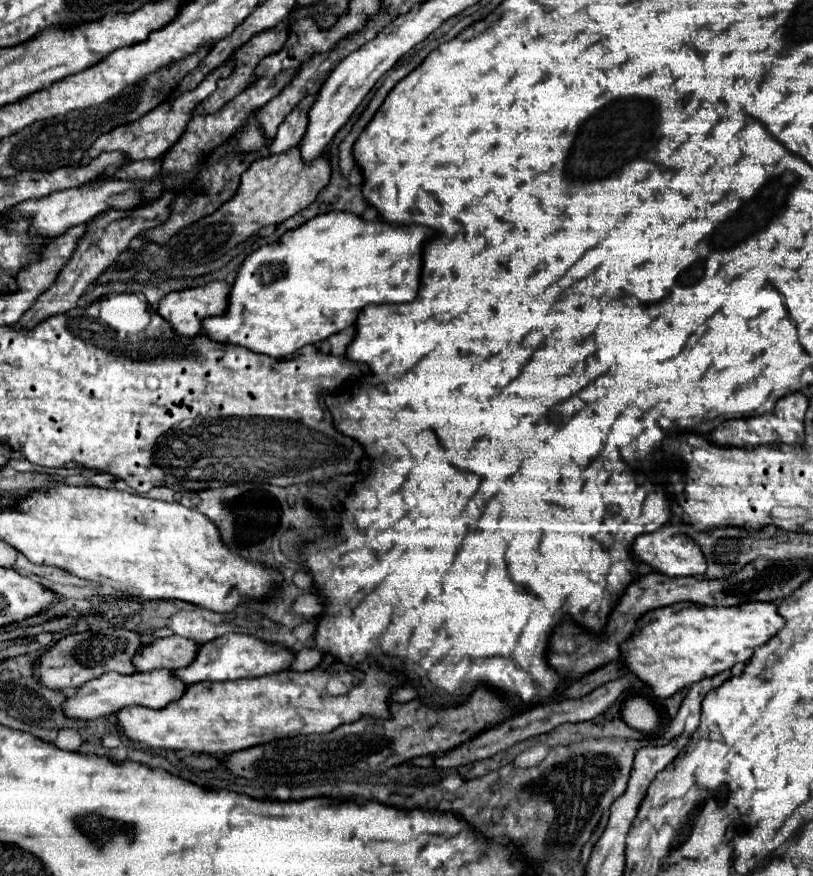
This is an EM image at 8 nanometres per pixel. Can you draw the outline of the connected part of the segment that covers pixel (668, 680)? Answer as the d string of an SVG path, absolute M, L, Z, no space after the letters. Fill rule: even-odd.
M751 602L731 608L687 606L673 612L673 606L657 608L639 618L633 636L621 646L625 666L653 688L659 698L667 698L683 686L731 670L737 662L749 662L755 648L771 640L785 626L777 604Z

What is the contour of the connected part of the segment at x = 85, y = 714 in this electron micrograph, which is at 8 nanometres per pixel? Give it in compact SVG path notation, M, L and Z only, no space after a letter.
M171 670L133 672L129 676L117 674L117 672L105 672L103 676L99 676L99 680L89 680L87 684L79 686L75 694L71 694L65 700L65 716L77 718L77 720L95 720L95 718L111 716L113 712L133 704L147 706L147 708L163 708L165 704L177 700L183 690L185 690L185 684L179 682Z

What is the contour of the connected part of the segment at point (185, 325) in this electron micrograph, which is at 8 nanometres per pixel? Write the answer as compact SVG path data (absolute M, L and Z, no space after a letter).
M209 282L179 292L171 292L161 298L157 314L161 314L179 336L195 336L201 332L201 320L219 316L227 308L227 294L231 286L227 282Z

